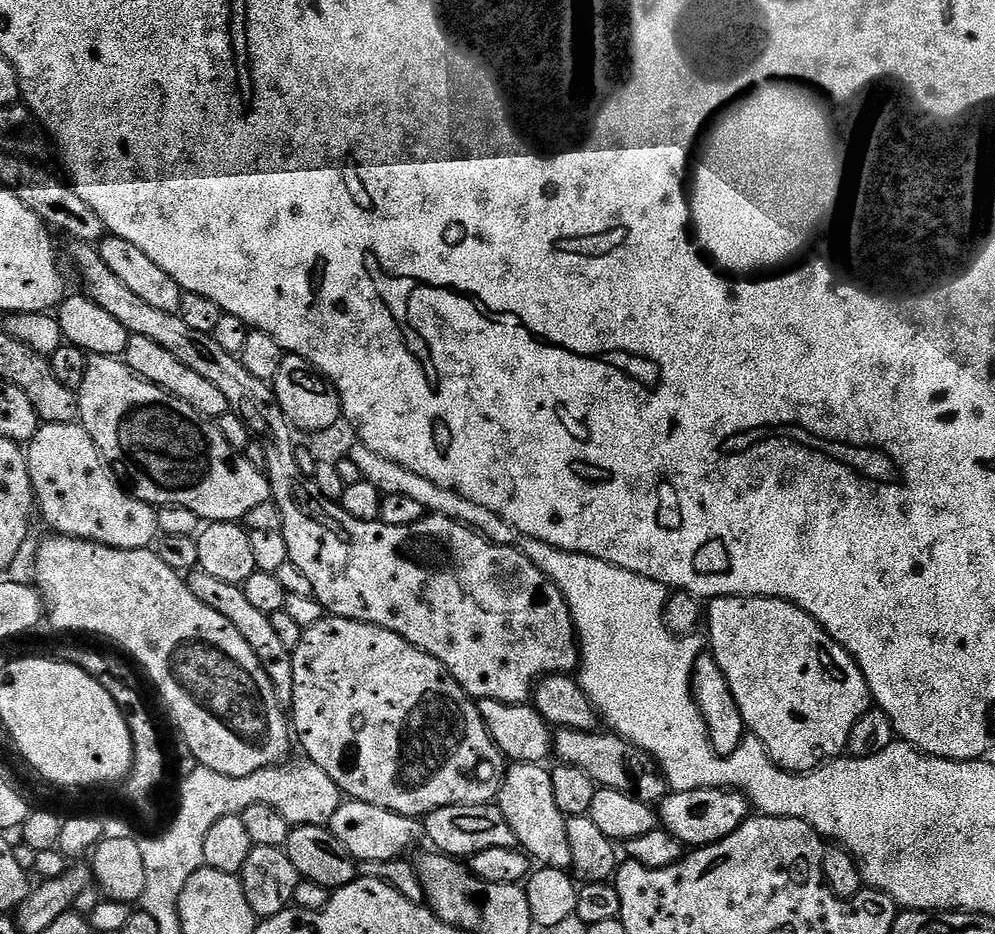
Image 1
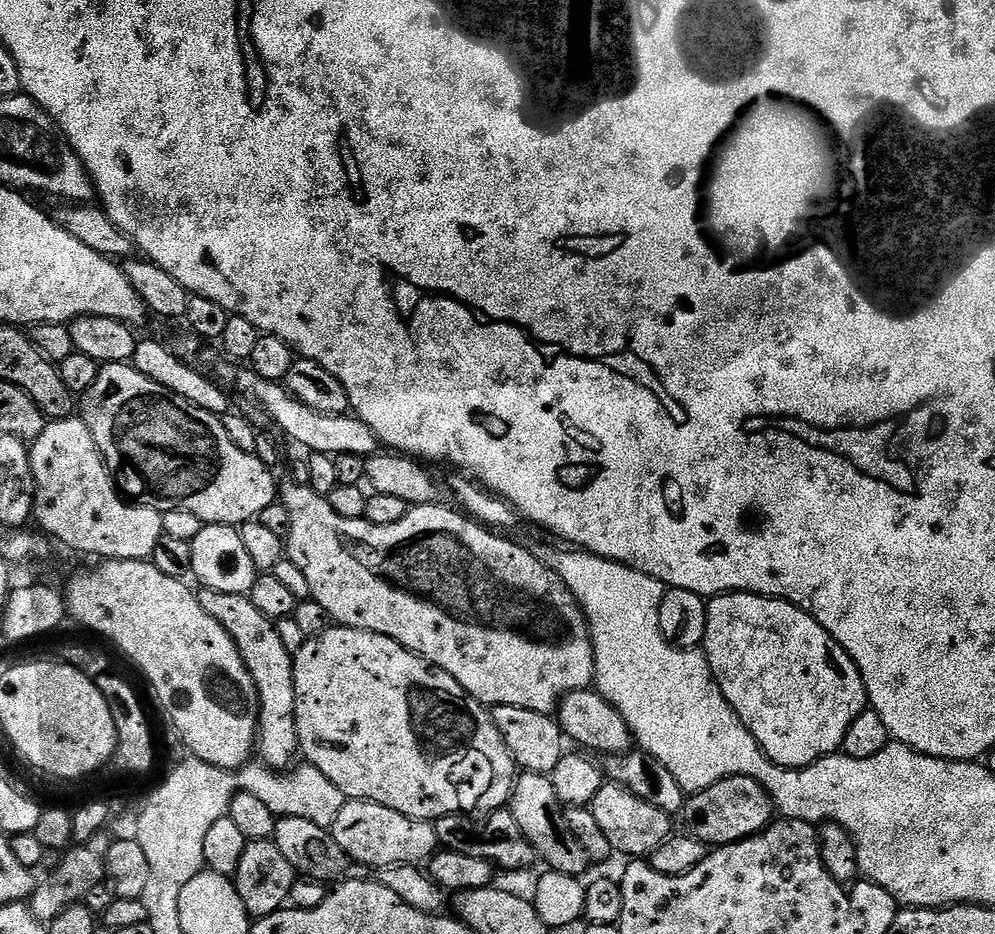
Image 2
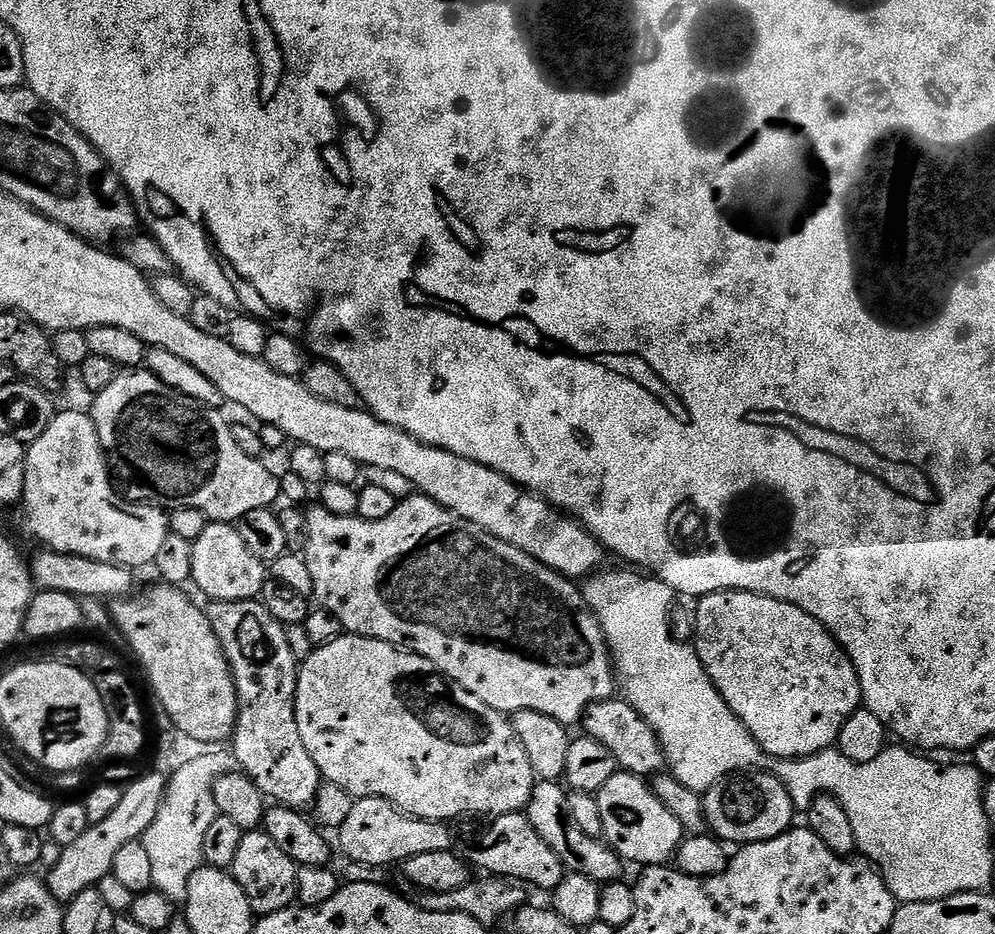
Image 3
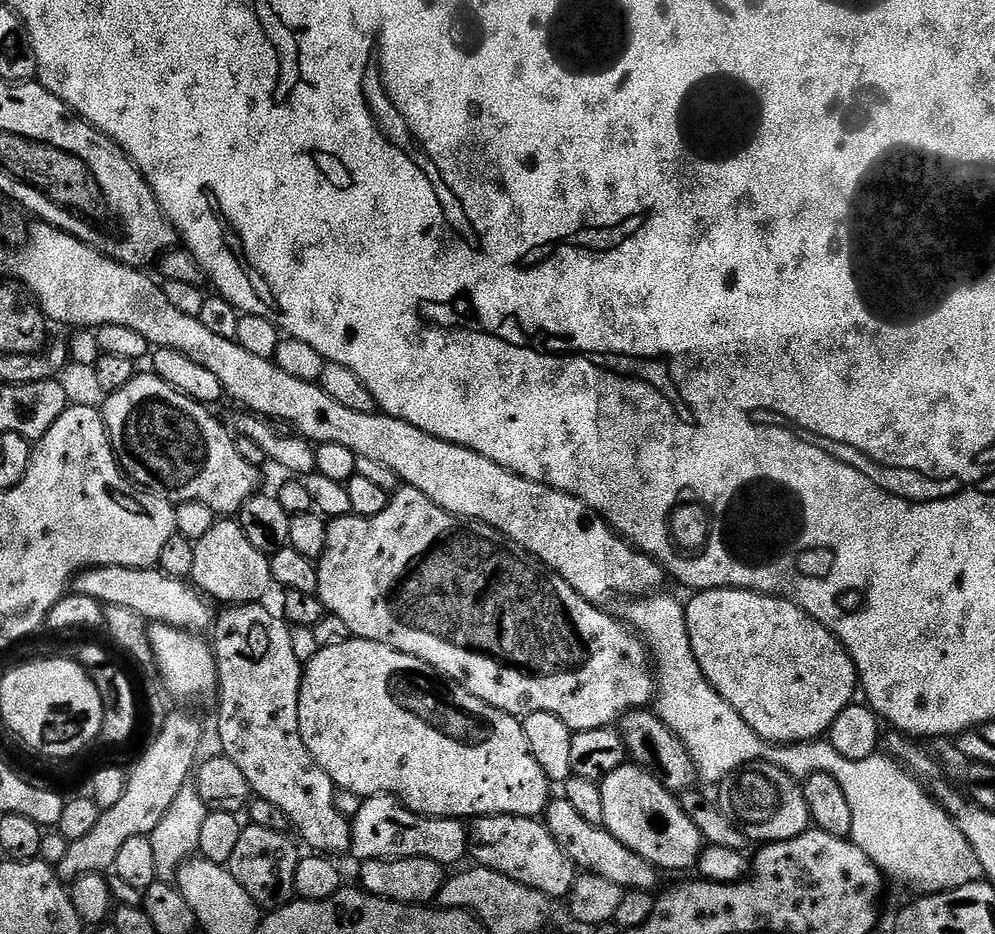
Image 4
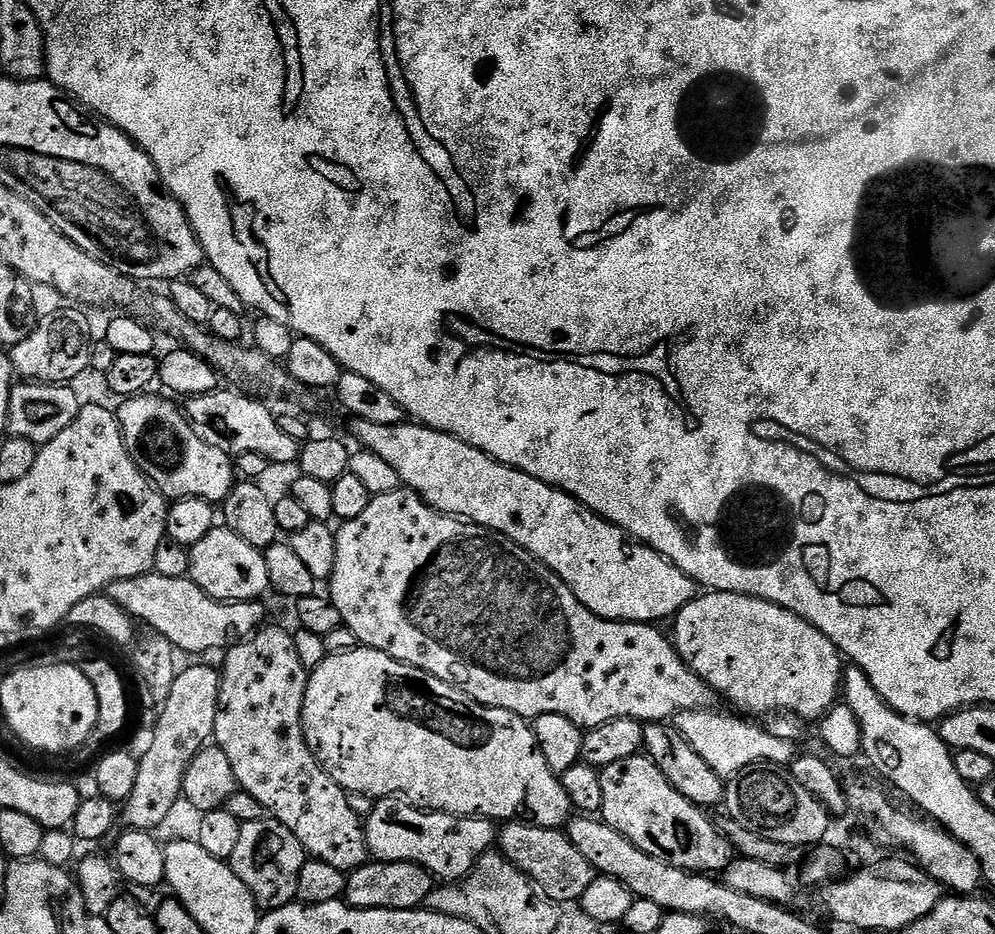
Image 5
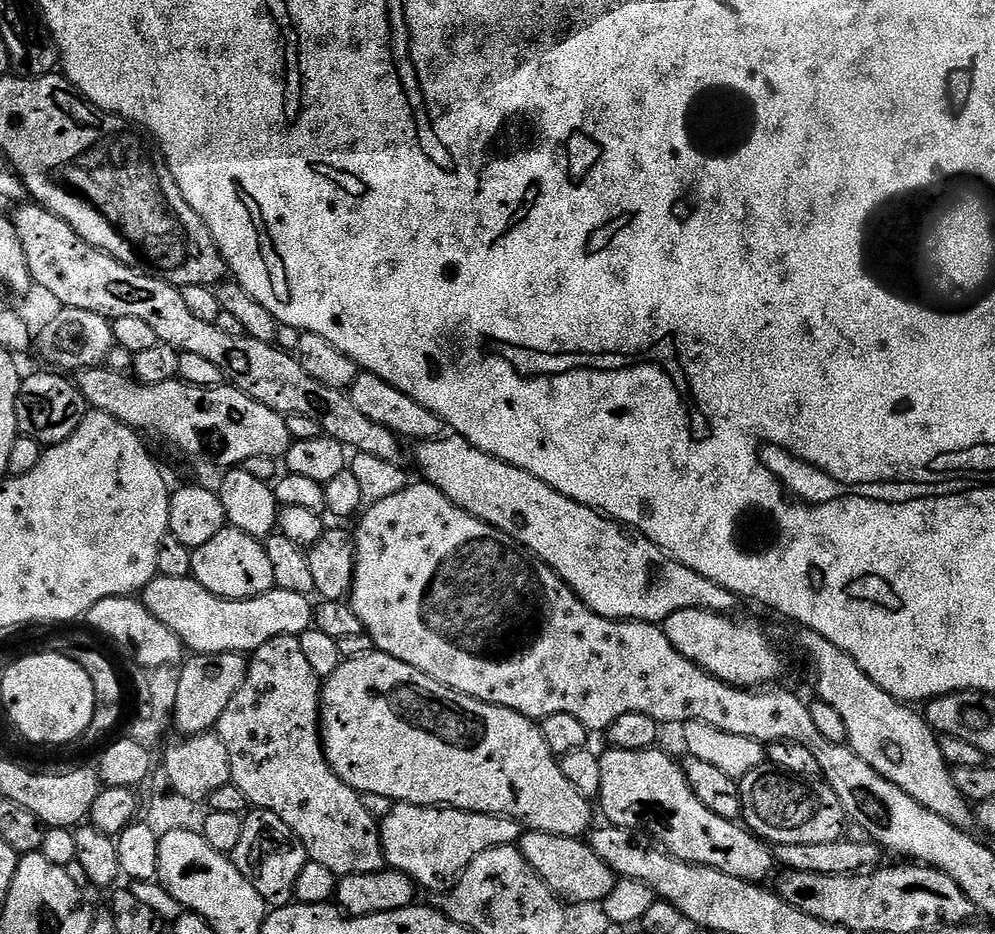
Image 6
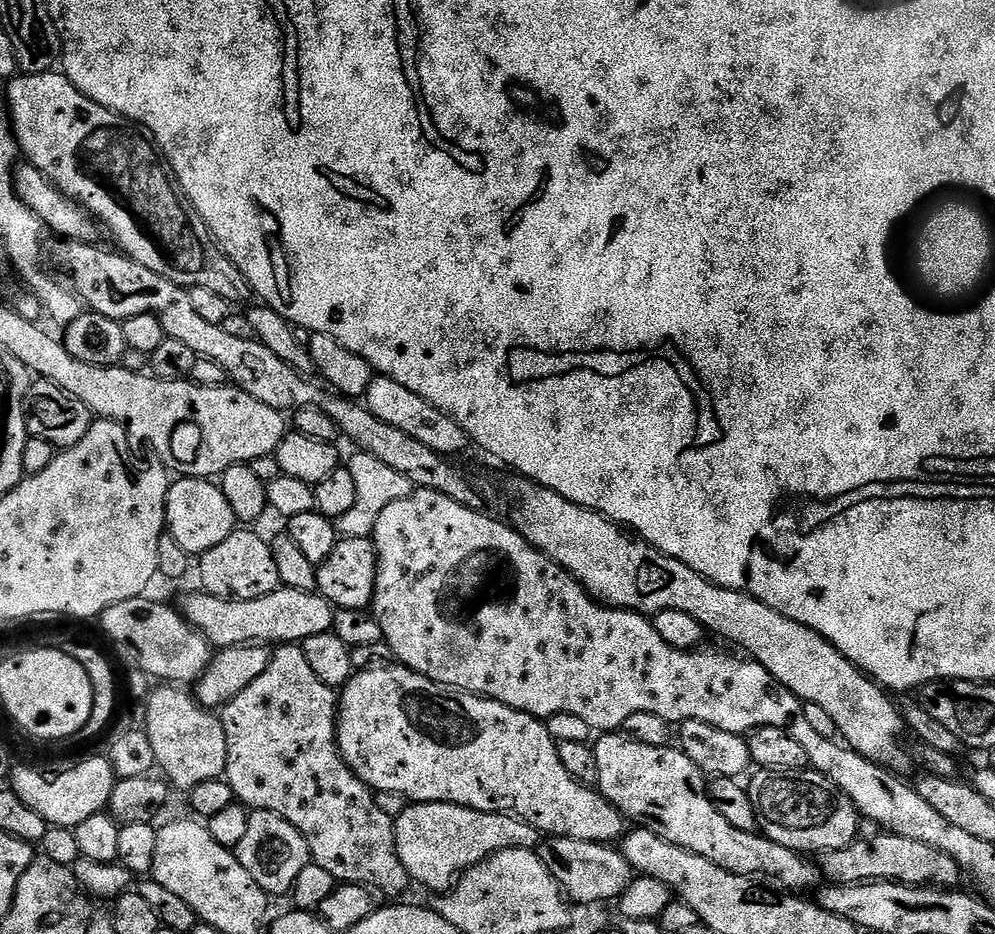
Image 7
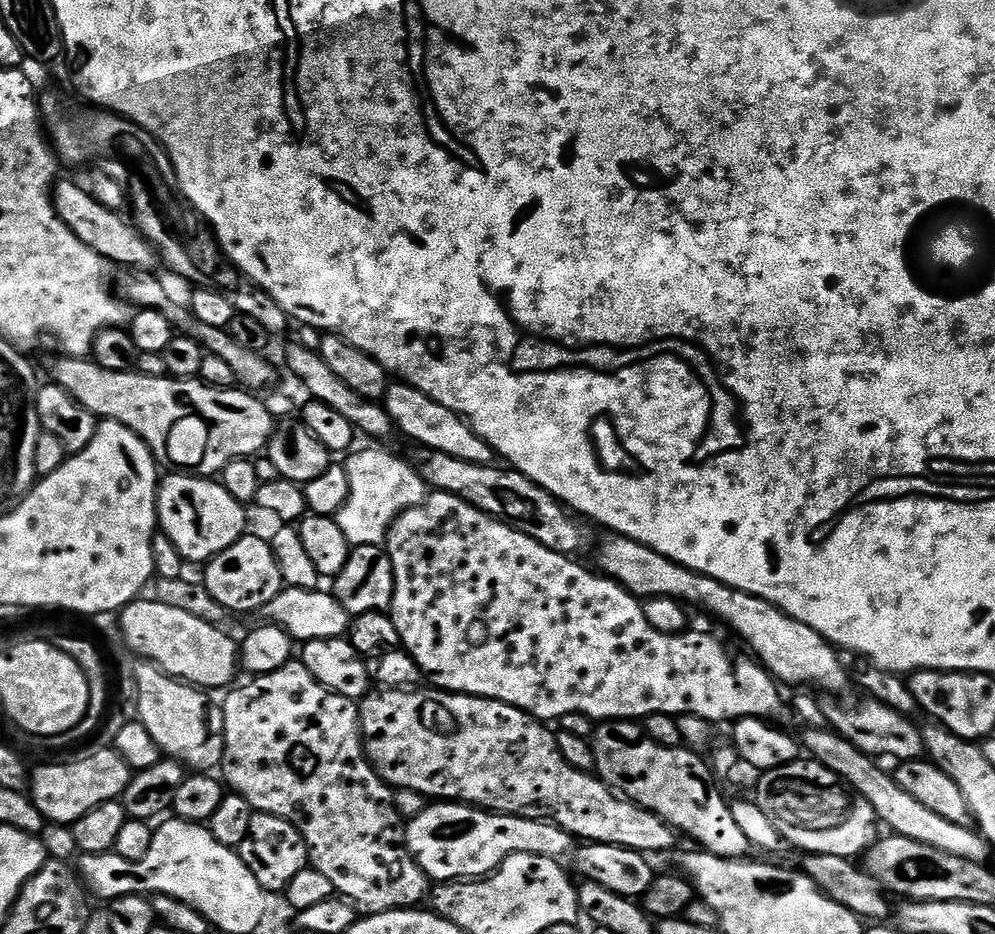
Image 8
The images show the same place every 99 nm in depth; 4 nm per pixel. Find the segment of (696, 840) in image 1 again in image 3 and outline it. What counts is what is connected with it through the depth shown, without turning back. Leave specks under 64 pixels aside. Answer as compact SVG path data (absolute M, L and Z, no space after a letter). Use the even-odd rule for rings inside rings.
M745 770L726 776L703 793L702 799L707 831L728 846L743 846L778 838L794 824L790 794L771 772Z

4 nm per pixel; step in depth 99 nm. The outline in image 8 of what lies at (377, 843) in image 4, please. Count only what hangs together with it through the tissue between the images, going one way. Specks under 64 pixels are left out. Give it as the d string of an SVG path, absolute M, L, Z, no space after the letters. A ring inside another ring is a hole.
M432 802L425 807L422 814L411 817L407 821L406 831L408 833L408 849L413 858L418 862L418 866L427 874L429 881L432 882L464 882L469 878L487 878L499 868L500 863L507 856L514 854L538 854L545 856L551 860L564 858L564 855L571 853L574 848L574 838L566 830L562 830L557 824L549 824L547 820L531 820L530 818L522 818L521 816L506 816L498 812L489 812L482 808L461 804L459 802Z

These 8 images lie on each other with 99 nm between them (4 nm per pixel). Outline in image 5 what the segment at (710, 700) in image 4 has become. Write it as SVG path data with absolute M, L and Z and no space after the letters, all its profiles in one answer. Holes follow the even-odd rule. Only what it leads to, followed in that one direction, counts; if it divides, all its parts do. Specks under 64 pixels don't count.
M717 710L702 712L682 712L675 717L674 727L680 737L694 750L698 750L700 757L720 776L731 778L745 768L753 766L788 766L798 755L797 745L791 740L774 738L763 727L756 724L747 724L734 716L723 716ZM784 764L784 765L780 765Z

